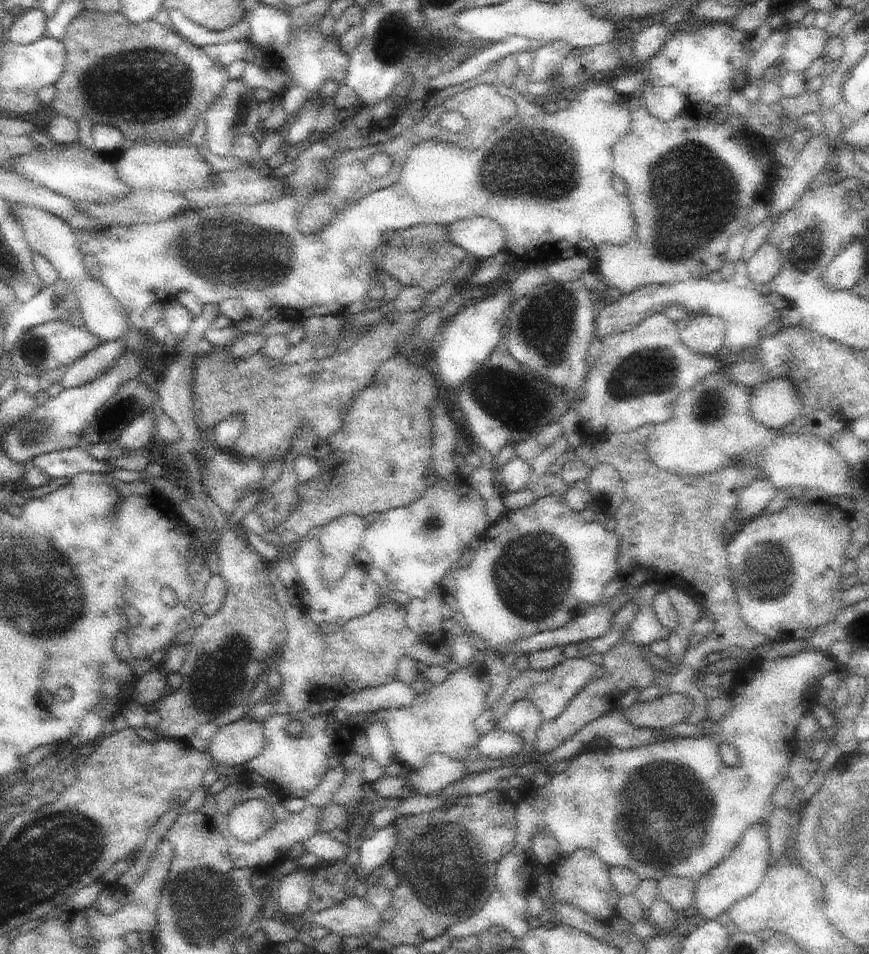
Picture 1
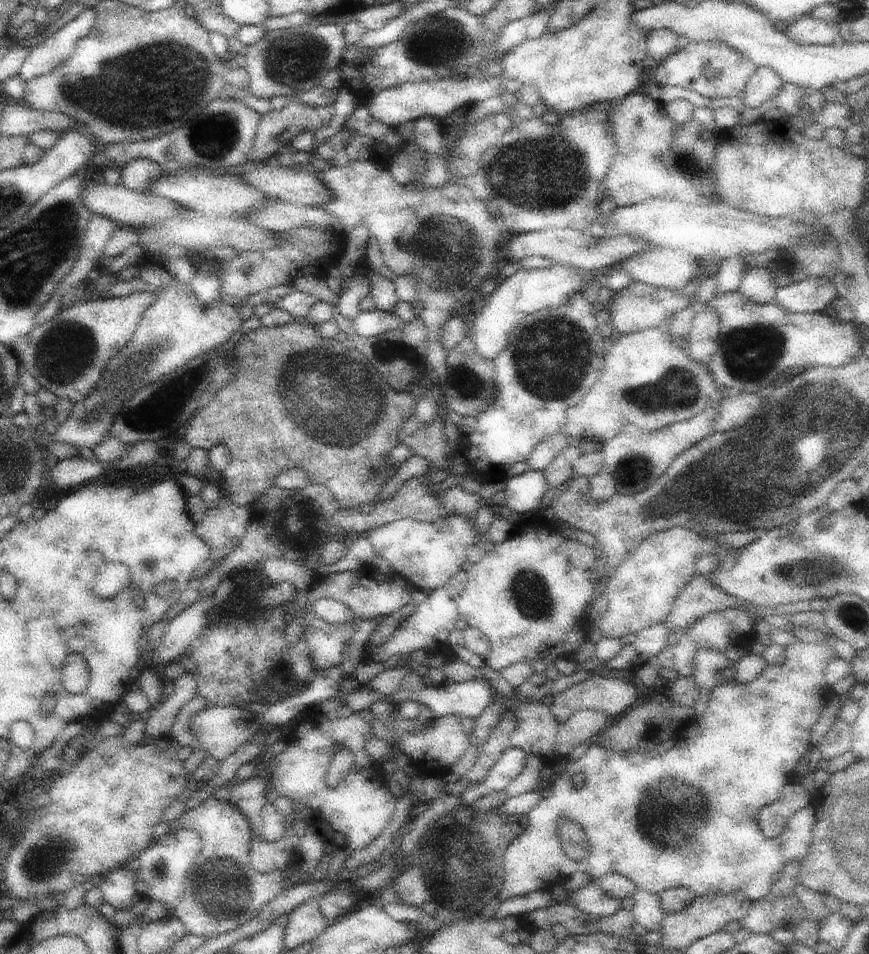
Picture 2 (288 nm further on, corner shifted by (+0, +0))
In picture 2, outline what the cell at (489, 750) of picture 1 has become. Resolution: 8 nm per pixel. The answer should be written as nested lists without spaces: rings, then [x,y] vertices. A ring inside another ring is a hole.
[[[505,748],[499,762],[491,768],[487,778],[477,784],[475,788],[469,788],[461,800],[461,804],[471,806],[477,798],[483,798],[497,790],[507,790],[507,786],[521,776],[521,772],[527,766],[527,754],[521,748]]]

